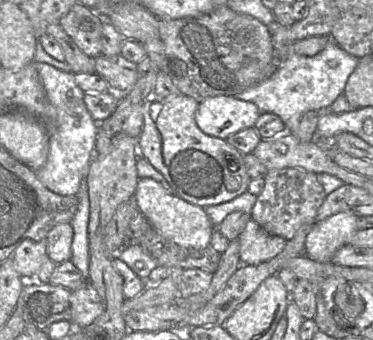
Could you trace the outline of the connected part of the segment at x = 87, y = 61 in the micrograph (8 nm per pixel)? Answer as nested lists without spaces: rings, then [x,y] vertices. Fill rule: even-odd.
[[[60,24],[49,25],[46,31],[60,44],[65,61],[71,67],[71,73],[95,72],[95,58],[84,54]]]

